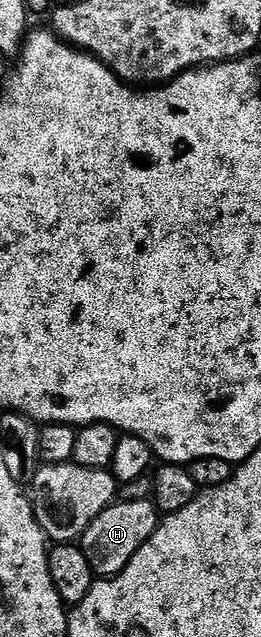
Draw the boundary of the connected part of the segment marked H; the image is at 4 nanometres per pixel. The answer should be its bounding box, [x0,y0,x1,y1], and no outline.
[77,499,161,577]

